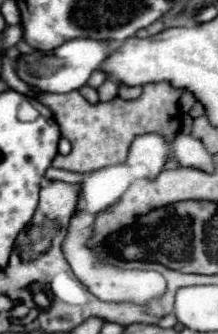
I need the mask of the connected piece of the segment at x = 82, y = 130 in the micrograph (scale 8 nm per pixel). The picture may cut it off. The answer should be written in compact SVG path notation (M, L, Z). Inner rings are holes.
M166 81L160 83L148 83L144 85L144 93L134 101L124 101L120 97L108 101L90 105L78 91L54 95L54 93L40 93L40 101L46 103L62 131L62 137L66 137L72 143L70 155L58 155L54 159L54 167L68 169L68 171L94 171L108 165L124 163L128 155L128 147L136 135L144 133L162 133L166 137L174 137L176 127L176 111L178 111L178 99L184 93L184 89L176 89Z

